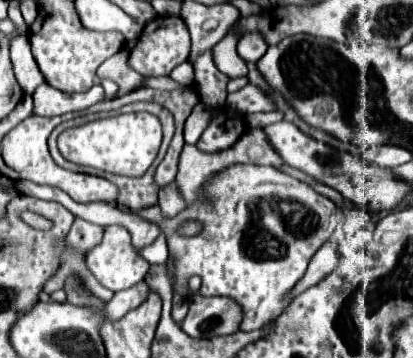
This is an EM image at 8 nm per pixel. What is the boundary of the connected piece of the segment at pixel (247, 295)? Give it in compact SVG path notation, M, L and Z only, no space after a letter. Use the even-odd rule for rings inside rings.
M234 163L218 173L214 173L202 187L200 197L190 207L180 211L176 217L164 217L160 213L158 205L144 207L144 209L130 209L130 213L144 217L160 227L160 231L166 235L168 243L168 255L174 261L174 290L183 293L182 297L189 297L190 291L186 286L188 277L200 275L202 287L198 293L202 297L230 297L234 299L242 309L242 331L254 331L260 329L270 321L270 317L282 309L286 309L284 297L288 289L294 285L306 273L306 267L312 259L312 255L326 243L326 239L332 235L336 227L336 213L338 207L328 197L316 193L310 185L296 181L294 177L288 177L286 173L276 171L274 167L260 167L250 163ZM186 219L198 219L204 223L204 231L196 237L178 237L176 229Z

